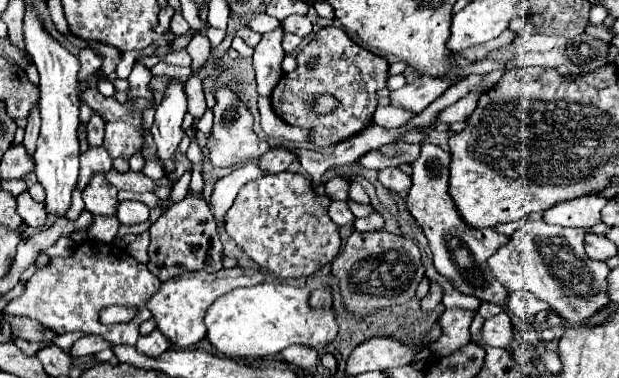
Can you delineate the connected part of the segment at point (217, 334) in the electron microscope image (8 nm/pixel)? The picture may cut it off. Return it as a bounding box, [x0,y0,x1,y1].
[206,283,338,359]

